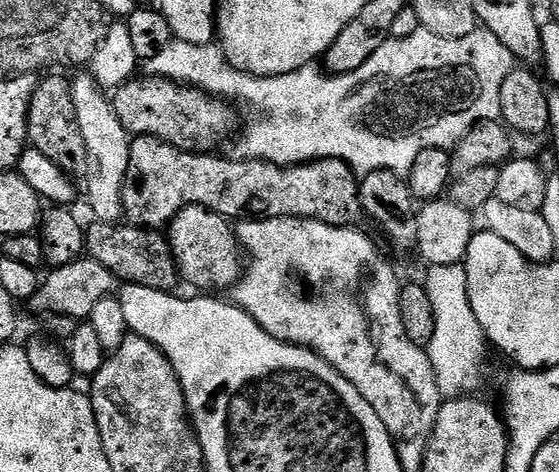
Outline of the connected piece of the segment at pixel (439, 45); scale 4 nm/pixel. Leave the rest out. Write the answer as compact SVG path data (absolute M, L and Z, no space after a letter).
M414 28L414 31L407 38L398 37L391 36L383 46L376 48L376 52L372 52L372 56L368 56L368 60L364 60L364 64L360 64L360 68L356 68L347 74L333 75L329 72L324 72L321 65L311 64L309 66L301 66L299 70L293 70L280 76L261 78L255 74L246 74L243 70L235 68L226 58L226 55L222 53L221 45L211 44L209 46L201 46L200 44L188 44L187 42L177 40L170 41L166 47L161 49L159 55L152 56L150 61L145 63L144 70L150 76L170 78L174 82L181 82L187 86L197 86L198 89L206 91L207 94L213 94L216 98L225 98L241 107L244 111L244 129L241 131L241 134L243 133L242 139L238 142L236 154L237 157L243 160L255 158L261 162L271 162L277 166L300 166L303 162L319 162L322 158L335 158L349 164L351 170L358 176L365 176L377 170L391 170L393 174L406 176L409 175L412 164L416 160L416 156L420 156L420 152L424 152L428 148L450 150L457 146L458 141L477 122L493 122L501 119L500 84L504 84L506 77L516 68L516 59L512 52L508 52L508 48L504 48L504 44L500 44L500 40L496 40L496 36L492 31L485 28L473 30L471 34L463 38L436 36L432 32L421 28Z

